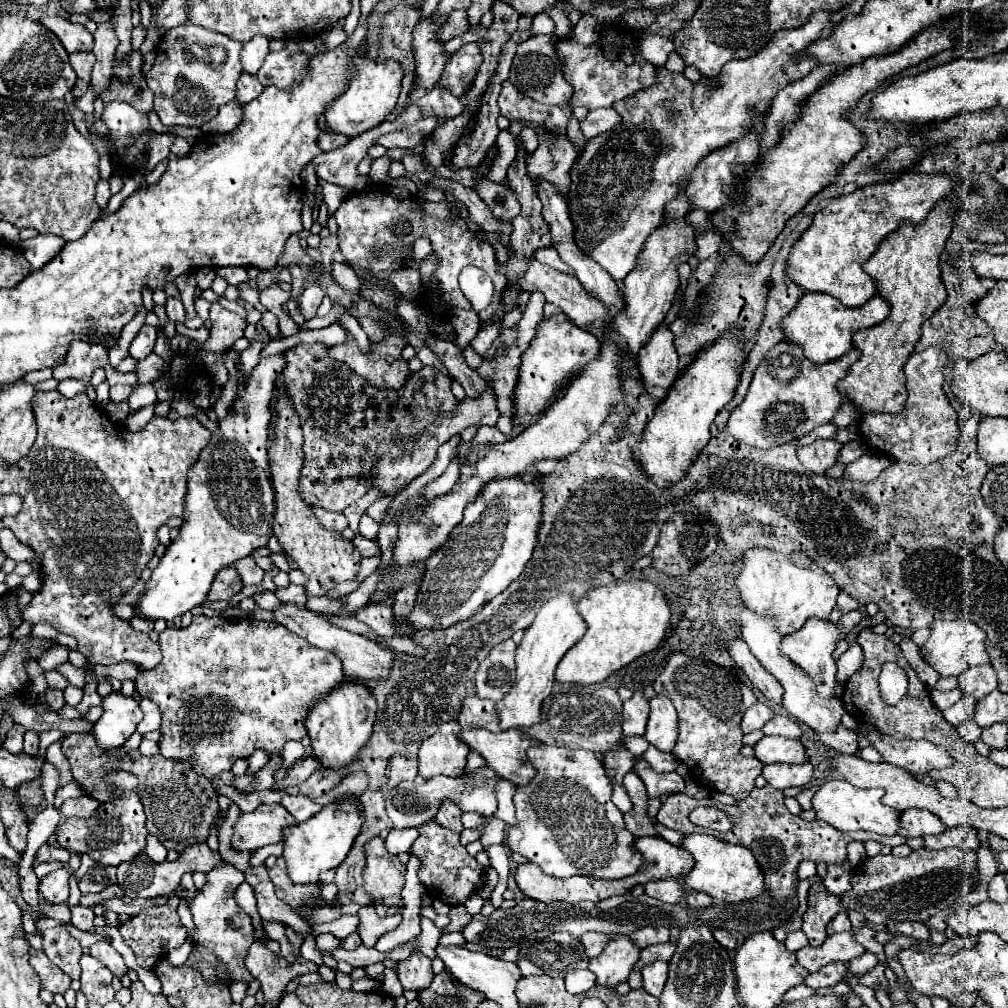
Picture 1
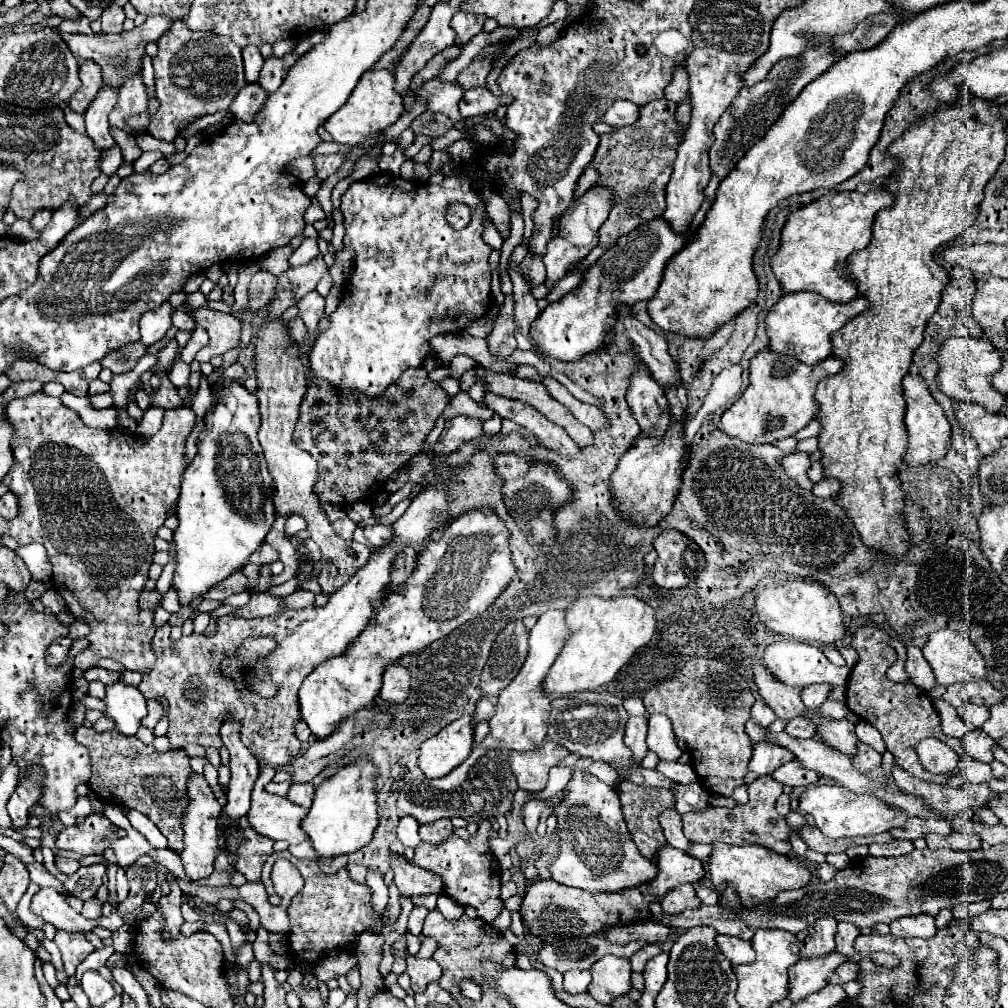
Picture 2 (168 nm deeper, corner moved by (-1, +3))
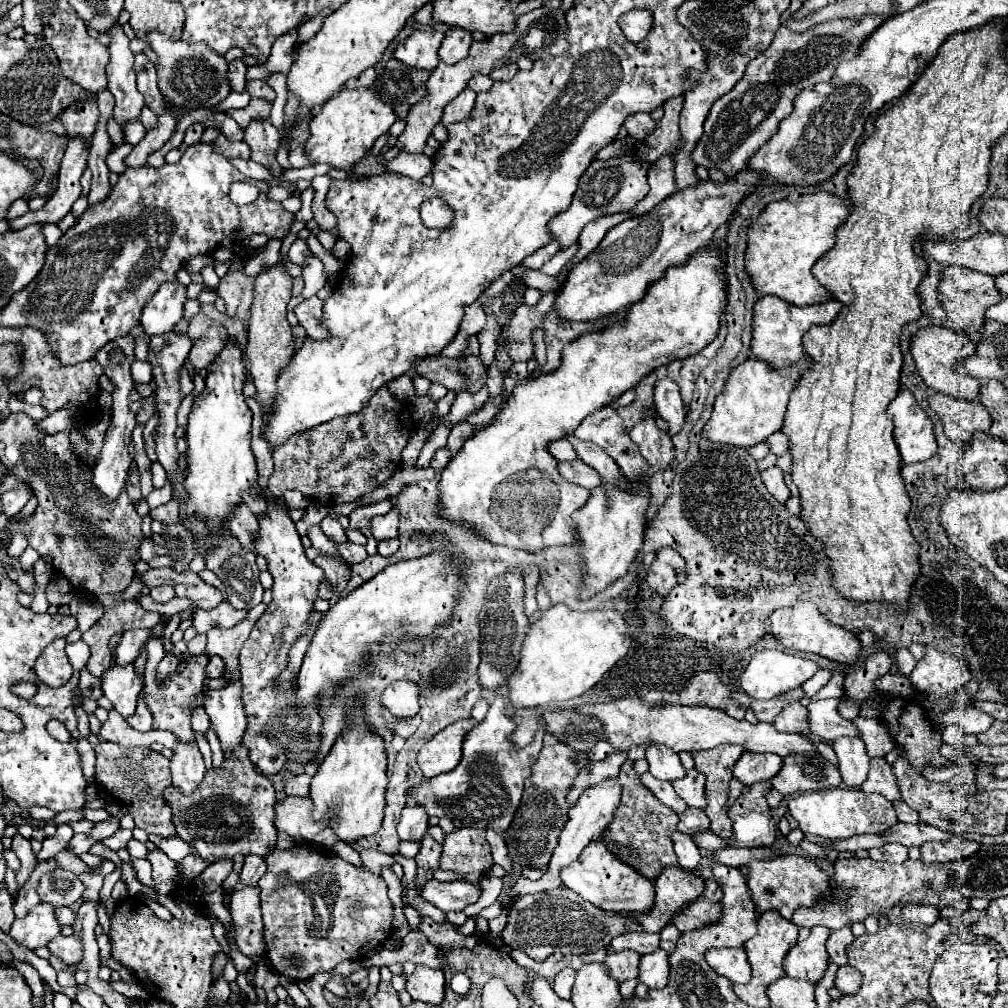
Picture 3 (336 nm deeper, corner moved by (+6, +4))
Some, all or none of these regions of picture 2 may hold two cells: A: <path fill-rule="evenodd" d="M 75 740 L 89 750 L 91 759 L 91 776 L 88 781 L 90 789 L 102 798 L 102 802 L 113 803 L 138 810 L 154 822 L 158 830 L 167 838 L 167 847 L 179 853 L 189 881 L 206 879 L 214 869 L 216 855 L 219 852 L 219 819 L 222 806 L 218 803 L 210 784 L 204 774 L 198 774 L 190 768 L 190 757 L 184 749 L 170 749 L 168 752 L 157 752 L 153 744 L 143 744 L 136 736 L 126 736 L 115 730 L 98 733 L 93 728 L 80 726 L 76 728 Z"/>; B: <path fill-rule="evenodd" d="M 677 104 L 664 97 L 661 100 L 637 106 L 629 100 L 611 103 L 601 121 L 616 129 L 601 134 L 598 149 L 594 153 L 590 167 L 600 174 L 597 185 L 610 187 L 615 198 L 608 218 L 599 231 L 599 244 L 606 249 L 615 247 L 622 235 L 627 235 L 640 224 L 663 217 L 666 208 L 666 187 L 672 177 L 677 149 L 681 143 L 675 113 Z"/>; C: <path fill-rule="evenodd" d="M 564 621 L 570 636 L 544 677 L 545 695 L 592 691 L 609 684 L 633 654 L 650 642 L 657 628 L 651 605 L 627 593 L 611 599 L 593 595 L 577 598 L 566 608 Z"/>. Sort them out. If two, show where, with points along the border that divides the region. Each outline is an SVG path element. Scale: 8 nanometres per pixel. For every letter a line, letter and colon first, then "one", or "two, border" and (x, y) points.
A: two, border (192, 770), (186, 780), (187, 805), (181, 821), (184, 846), (180, 853)
B: two, border (640, 107), (639, 116), (636, 121), (616, 129)
C: one

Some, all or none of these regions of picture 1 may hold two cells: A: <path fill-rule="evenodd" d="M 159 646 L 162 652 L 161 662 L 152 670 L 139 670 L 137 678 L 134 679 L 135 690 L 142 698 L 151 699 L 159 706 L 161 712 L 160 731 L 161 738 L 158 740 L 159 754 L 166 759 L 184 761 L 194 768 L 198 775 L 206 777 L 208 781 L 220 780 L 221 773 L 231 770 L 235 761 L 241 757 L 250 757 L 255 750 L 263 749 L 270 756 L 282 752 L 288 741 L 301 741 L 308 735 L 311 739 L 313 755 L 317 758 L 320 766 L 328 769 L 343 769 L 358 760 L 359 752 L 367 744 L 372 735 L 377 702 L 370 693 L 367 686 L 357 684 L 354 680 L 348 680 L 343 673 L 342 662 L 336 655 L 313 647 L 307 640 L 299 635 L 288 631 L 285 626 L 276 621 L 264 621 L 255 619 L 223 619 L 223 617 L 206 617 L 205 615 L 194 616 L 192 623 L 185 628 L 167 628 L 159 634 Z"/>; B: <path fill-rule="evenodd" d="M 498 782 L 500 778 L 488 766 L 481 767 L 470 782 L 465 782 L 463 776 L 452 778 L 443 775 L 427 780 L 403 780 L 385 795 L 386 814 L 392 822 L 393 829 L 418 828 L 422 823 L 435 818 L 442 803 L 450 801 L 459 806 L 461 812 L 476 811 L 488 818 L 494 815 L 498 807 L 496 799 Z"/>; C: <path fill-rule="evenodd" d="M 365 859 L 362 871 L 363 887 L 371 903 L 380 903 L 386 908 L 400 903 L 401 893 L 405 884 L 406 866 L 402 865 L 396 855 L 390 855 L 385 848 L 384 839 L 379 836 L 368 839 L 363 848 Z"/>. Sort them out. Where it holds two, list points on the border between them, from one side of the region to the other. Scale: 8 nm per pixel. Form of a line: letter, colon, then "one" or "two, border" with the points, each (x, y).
A: two, border (348, 680), (335, 686), (308, 713), (304, 723), (308, 734)
B: one
C: one

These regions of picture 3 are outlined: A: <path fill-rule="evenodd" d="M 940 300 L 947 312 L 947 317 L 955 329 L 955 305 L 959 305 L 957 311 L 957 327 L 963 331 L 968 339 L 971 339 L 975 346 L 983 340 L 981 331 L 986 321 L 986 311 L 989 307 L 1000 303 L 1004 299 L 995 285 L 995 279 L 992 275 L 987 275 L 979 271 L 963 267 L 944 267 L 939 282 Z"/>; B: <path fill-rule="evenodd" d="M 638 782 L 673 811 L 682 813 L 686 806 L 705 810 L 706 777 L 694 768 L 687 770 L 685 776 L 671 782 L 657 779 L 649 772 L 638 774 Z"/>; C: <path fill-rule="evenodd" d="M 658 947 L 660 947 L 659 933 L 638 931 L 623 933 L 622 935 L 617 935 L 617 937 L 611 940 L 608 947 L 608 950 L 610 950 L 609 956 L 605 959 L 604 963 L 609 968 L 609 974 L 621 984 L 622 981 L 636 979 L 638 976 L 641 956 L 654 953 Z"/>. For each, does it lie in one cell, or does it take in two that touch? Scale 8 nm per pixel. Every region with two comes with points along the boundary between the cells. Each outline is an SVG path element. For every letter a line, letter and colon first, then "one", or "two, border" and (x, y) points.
A: one
B: two, border (670, 782), (676, 794), (686, 805)
C: two, border (610, 950), (617, 951), (631, 948), (641, 955)

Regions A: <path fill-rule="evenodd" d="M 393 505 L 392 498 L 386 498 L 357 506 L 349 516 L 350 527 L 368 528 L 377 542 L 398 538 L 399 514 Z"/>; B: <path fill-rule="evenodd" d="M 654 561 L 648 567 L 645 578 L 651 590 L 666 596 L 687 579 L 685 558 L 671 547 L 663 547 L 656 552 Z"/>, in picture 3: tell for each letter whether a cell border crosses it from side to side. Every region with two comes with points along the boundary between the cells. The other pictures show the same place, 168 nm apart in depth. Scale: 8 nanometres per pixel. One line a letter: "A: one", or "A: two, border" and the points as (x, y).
A: two, border (393, 508), (385, 514), (373, 516), (369, 520), (368, 528)
B: one

